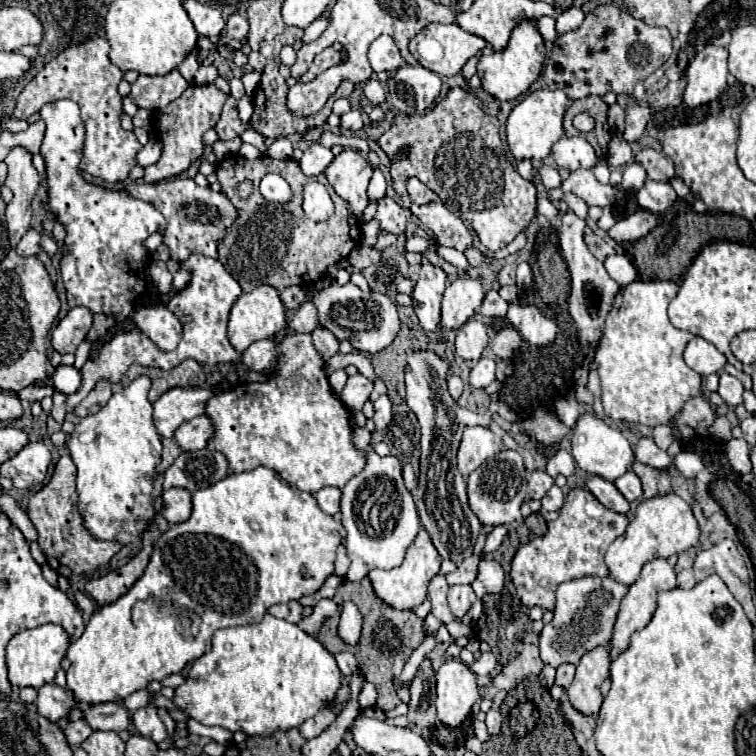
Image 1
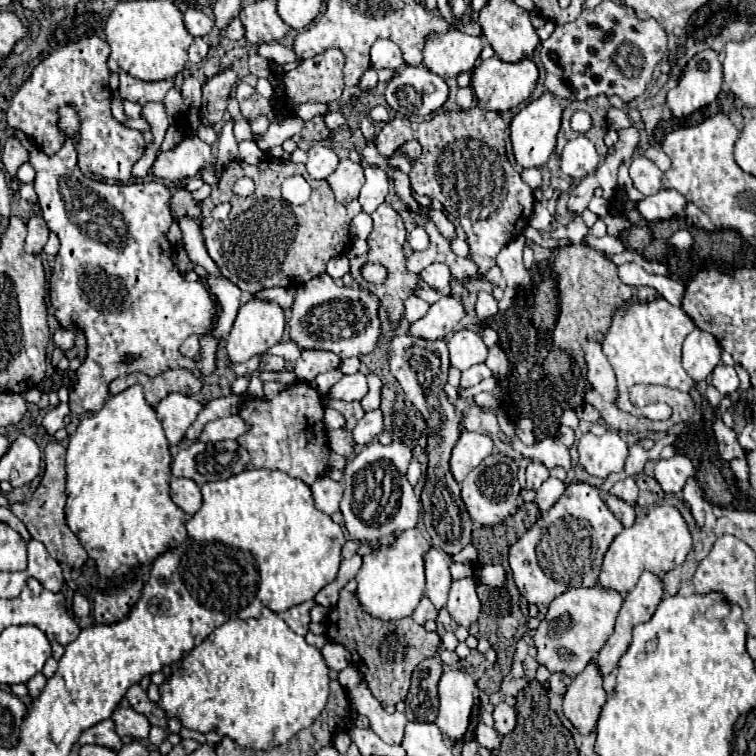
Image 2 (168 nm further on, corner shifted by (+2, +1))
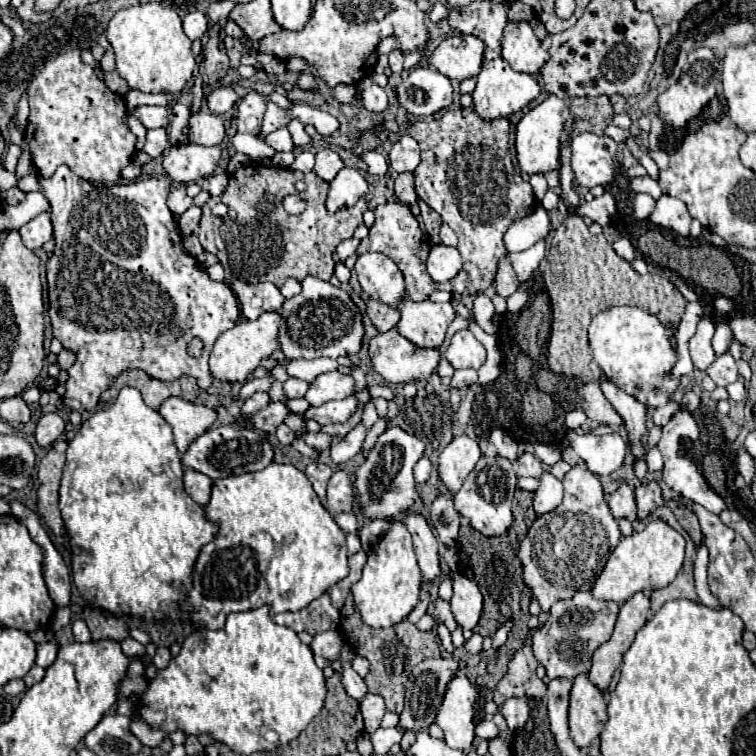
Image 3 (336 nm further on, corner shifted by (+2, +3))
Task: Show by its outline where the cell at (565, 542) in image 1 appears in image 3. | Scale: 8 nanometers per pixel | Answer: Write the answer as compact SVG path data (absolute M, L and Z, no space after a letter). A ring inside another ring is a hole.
M582 464L570 468L562 482L566 490L562 504L550 514L538 516L516 550L522 562L522 580L544 612L560 598L570 598L578 590L590 590L622 538L618 520L610 514L596 474Z

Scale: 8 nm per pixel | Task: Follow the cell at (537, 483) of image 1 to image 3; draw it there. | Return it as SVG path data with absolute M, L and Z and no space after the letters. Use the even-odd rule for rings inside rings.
M526 452L518 458L516 462L516 474L518 476L532 476L532 478L540 478L544 474L542 470L542 462L532 454L532 452Z

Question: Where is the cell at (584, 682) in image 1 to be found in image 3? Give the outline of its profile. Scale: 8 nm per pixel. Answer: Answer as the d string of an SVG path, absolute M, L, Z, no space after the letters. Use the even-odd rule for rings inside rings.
M586 674L574 678L568 724L570 736L578 748L588 748L606 724L606 696Z

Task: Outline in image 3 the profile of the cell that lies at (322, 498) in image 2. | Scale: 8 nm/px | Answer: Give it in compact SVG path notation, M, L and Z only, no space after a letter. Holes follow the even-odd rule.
M338 470L328 480L324 506L332 516L338 512L350 512L354 508L354 486L346 472Z

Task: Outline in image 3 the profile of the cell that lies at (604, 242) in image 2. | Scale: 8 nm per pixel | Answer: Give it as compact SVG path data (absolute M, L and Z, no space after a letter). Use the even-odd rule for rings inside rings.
M618 238L618 240L614 240L612 242L612 248L616 250L616 254L620 256L620 258L624 258L624 260L632 260L634 258L634 254L636 254L636 250L634 250L634 246L632 246L632 242L628 240L628 238Z

